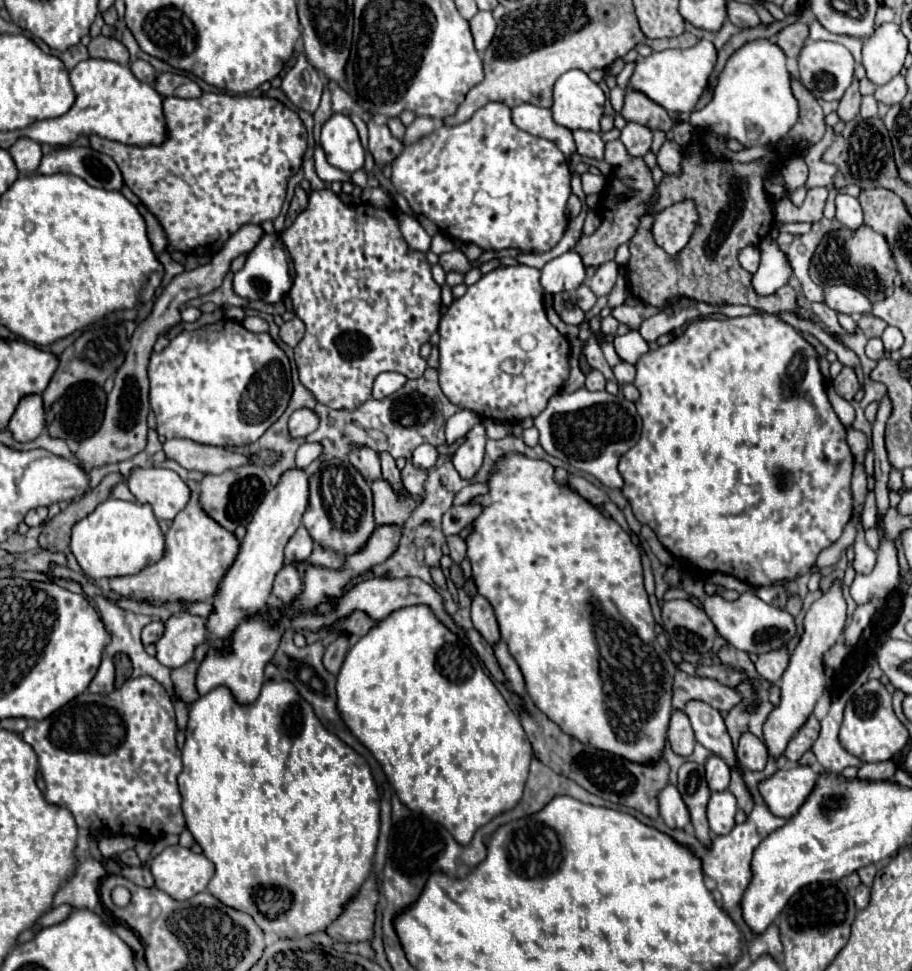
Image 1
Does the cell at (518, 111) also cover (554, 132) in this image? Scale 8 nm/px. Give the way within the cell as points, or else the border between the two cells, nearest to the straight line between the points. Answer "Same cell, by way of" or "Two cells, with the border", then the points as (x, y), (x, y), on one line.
Same cell, by way of (536, 124)

